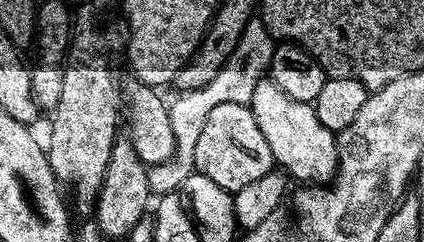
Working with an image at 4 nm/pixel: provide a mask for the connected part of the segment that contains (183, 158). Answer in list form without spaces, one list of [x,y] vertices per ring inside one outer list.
[[[261,17],[250,18],[248,24],[242,29],[241,38],[237,41],[232,56],[228,58],[220,72],[204,88],[183,91],[176,96],[178,98],[174,102],[171,101],[168,112],[172,132],[176,136],[176,152],[164,164],[147,169],[146,176],[151,193],[161,196],[181,189],[184,180],[195,171],[196,143],[208,113],[212,112],[217,104],[249,105],[253,89],[275,61],[274,46],[276,46],[276,40],[271,36],[270,30],[267,29]]]

